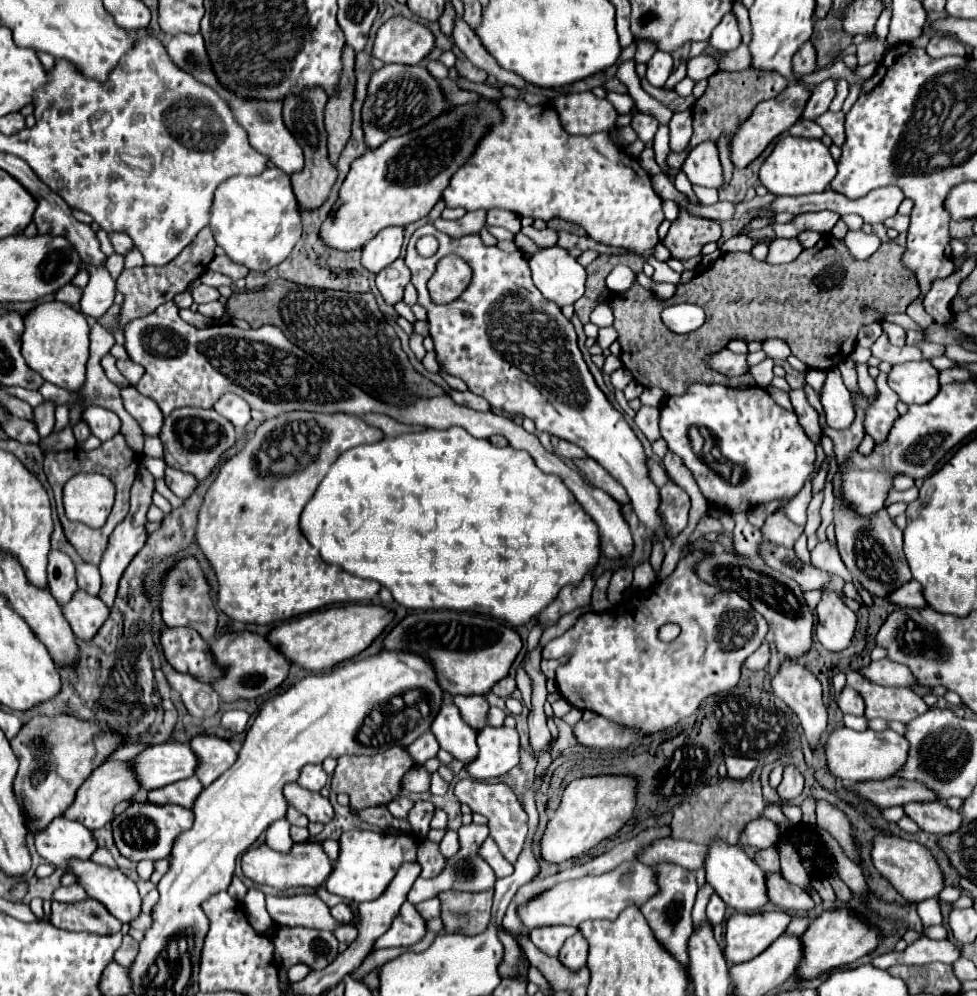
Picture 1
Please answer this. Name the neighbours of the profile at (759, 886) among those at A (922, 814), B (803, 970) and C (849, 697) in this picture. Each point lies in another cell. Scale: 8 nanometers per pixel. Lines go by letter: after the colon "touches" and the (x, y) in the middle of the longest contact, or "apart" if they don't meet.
A: apart
B: apart
C: apart

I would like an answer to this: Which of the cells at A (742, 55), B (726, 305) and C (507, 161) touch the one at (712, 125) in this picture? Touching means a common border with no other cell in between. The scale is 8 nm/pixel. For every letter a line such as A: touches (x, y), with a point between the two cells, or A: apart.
A: touches (734, 70)
B: apart
C: apart

